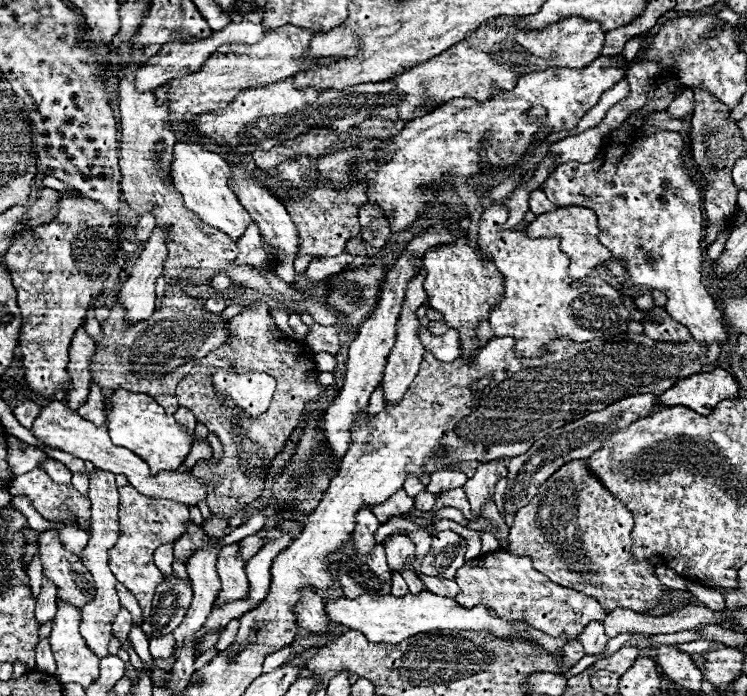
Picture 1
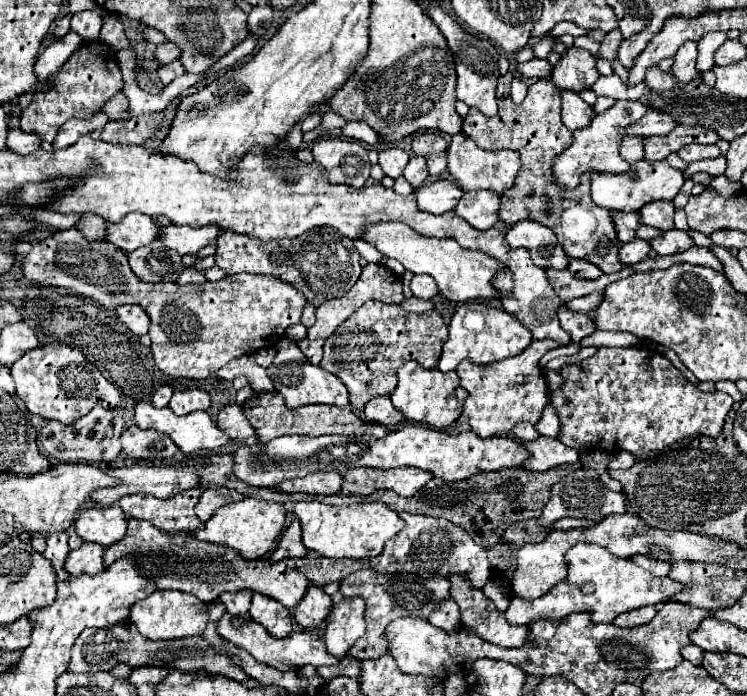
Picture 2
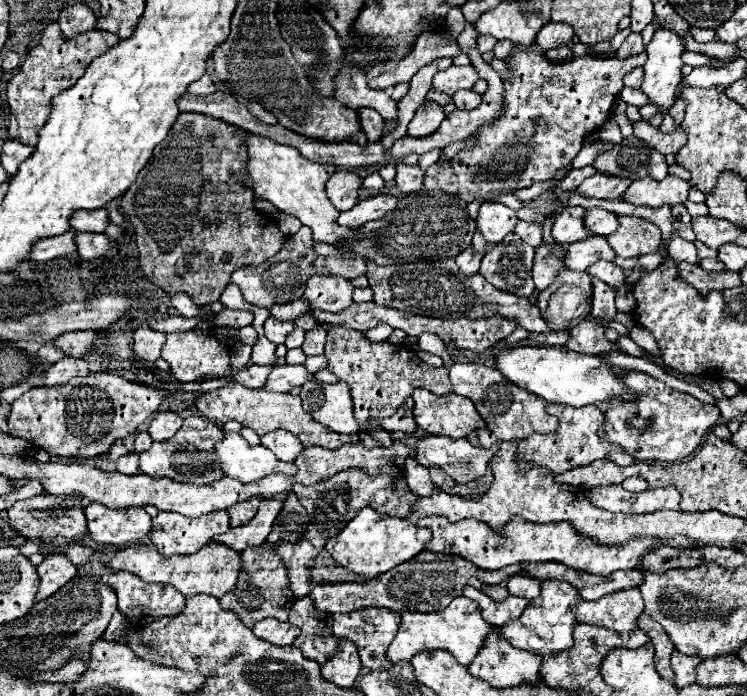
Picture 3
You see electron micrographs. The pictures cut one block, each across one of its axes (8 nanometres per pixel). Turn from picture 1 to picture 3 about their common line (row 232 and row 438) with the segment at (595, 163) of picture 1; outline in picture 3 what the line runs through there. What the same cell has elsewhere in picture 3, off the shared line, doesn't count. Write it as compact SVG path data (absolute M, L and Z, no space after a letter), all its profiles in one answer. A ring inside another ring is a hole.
M628 372L624 382L632 392L640 394L640 398L634 402L610 400L604 412L604 424L598 432L602 440L622 446L636 460L684 460L702 444L704 436L720 418L720 410L716 406L702 404L690 394L682 394L644 372Z

